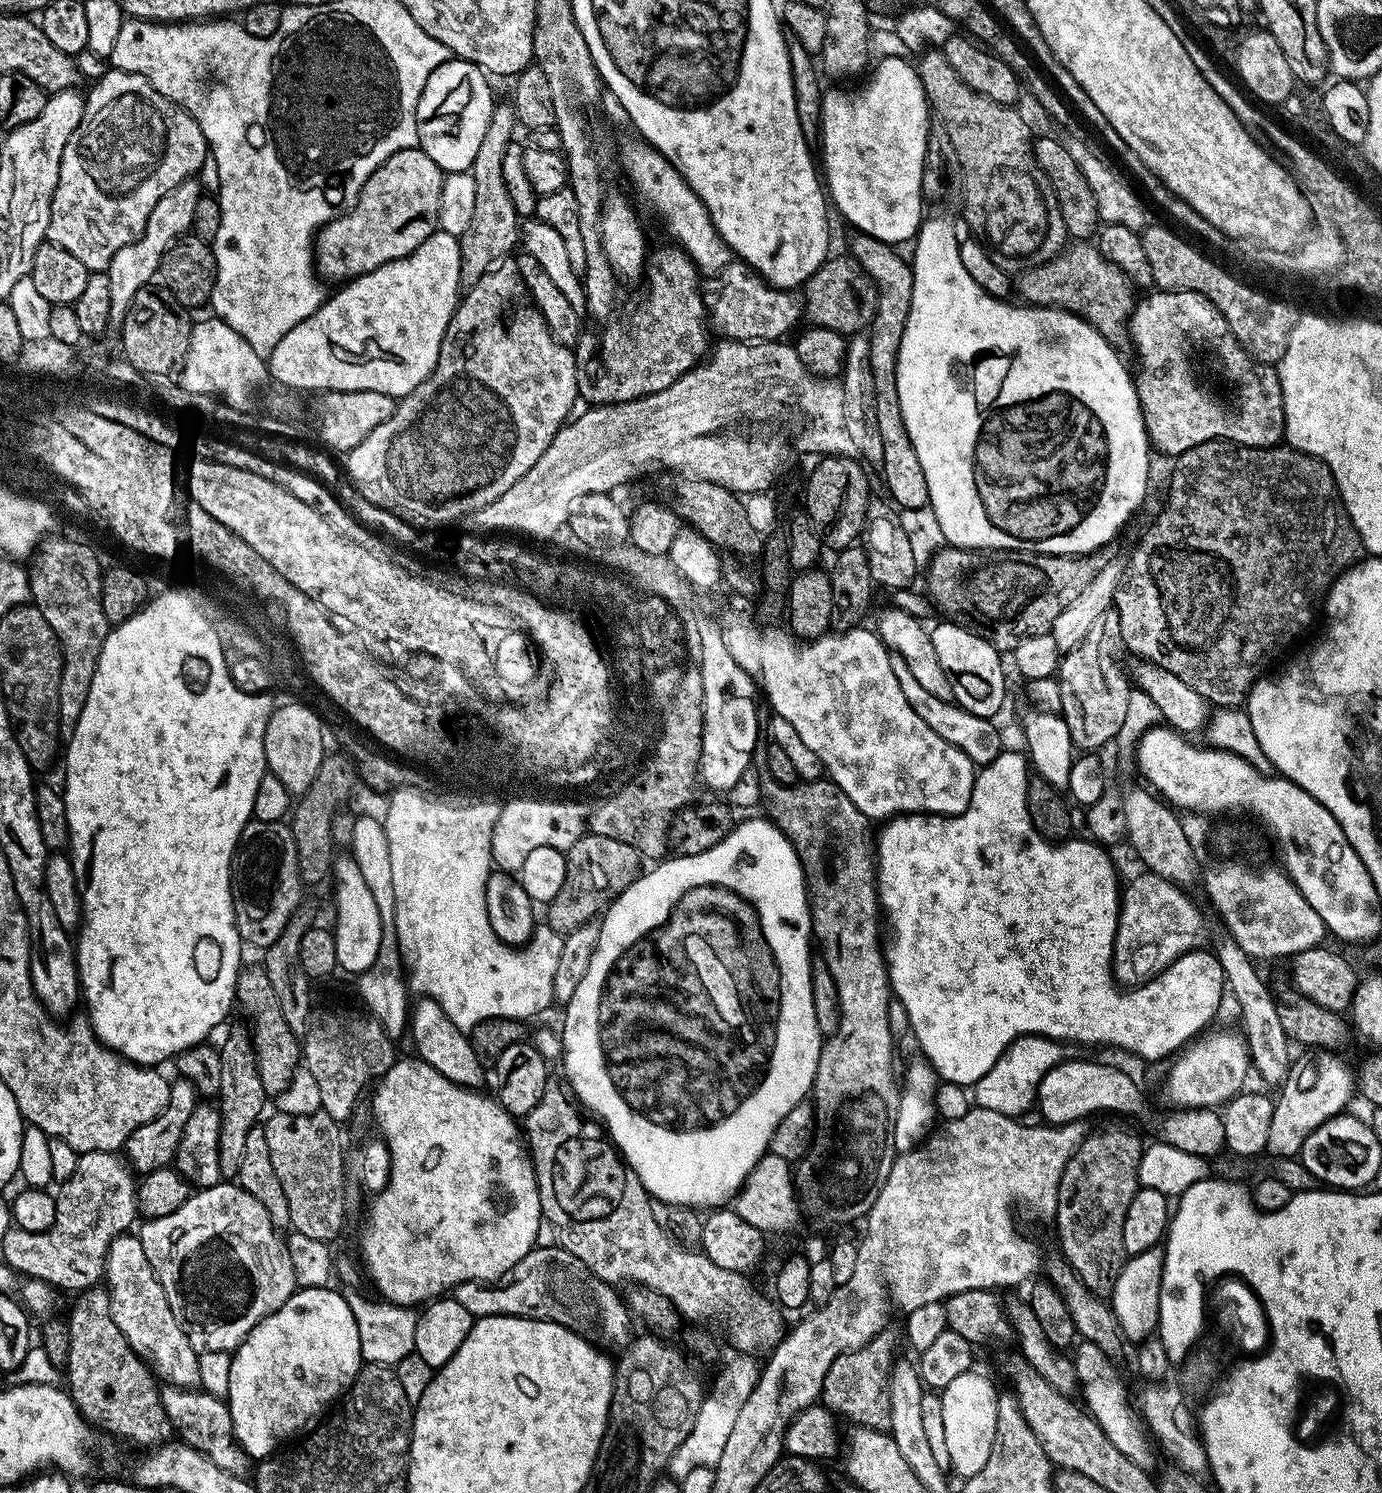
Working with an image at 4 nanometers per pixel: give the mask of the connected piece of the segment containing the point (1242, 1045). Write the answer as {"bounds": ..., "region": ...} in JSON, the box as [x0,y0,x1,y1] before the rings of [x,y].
{"bounds":[1164,1031,1250,1109],"region":[[[1239,1031],[1211,1032],[1197,1039],[1171,1061],[1172,1069],[1164,1080],[1164,1088],[1172,1095],[1172,1104],[1177,1109],[1219,1109],[1240,1095],[1248,1072],[1250,1076],[1248,1042],[1245,1037]]]}

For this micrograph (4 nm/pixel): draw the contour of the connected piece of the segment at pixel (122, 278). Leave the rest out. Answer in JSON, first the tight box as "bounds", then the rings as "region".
{"bounds":[106,179,202,326],"region":[[[199,179],[183,180],[174,190],[158,198],[158,206],[150,210],[142,234],[132,244],[122,246],[118,254],[109,262],[106,269],[110,278],[110,321],[119,326],[124,322],[124,315],[140,288],[147,288],[157,279],[162,258],[169,248],[191,229],[194,222],[194,210],[198,207],[198,198],[202,195]]]}

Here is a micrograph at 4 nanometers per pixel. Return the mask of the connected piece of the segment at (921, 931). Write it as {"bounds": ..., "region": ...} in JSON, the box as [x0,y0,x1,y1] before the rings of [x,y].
{"bounds":[875,751,1226,1086],"region":[[[1001,751],[998,758],[981,767],[976,773],[976,784],[972,787],[968,808],[958,816],[935,814],[905,814],[893,816],[883,825],[875,837],[876,845],[876,891],[880,893],[880,906],[886,924],[893,928],[892,945],[887,945],[888,981],[892,984],[895,999],[904,1007],[908,1024],[920,1043],[923,1059],[932,1065],[941,1081],[975,1086],[1002,1058],[1002,1054],[1019,1036],[1045,1036],[1072,1044],[1109,1044],[1124,1052],[1133,1052],[1144,1060],[1160,1060],[1179,1053],[1189,1042],[1195,1041],[1209,1027],[1208,1023],[1220,1008],[1220,999],[1226,996],[1223,968],[1211,951],[1197,950],[1180,956],[1164,972],[1153,980],[1122,990],[1112,975],[1112,951],[1120,917],[1122,880],[1116,877],[1116,868],[1108,857],[1109,849],[1091,839],[1069,838],[1052,843],[1038,834],[1026,806],[1026,790],[1030,779],[1030,760],[1023,751]]]}

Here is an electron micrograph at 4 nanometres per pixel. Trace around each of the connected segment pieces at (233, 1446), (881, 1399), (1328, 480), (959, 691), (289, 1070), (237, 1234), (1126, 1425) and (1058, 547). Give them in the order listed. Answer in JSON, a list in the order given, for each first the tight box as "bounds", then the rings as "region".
[{"bounds":[158,1386,250,1477],"region":[[[164,1386],[161,1389],[158,1404],[166,1410],[175,1435],[183,1443],[207,1456],[210,1462],[214,1462],[214,1466],[243,1477],[248,1464],[250,1468],[250,1458],[244,1453],[243,1446],[234,1434],[234,1422],[227,1403],[221,1397],[211,1396],[210,1393],[196,1388]]]},{"bounds":[822,1330,897,1432],"region":[[[883,1330],[868,1344],[834,1359],[826,1371],[822,1404],[837,1417],[849,1420],[849,1425],[888,1432],[890,1426],[890,1378],[892,1365],[897,1359],[896,1336]]]},{"bounds":[1114,440,1365,709],"region":[[[1207,440],[1175,457],[1174,464],[1176,469],[1172,472],[1168,501],[1144,537],[1137,542],[1132,557],[1127,557],[1124,579],[1116,591],[1114,607],[1120,623],[1120,639],[1123,647],[1133,652],[1133,657],[1156,664],[1162,670],[1170,670],[1170,674],[1174,674],[1174,678],[1182,678],[1190,690],[1198,690],[1209,705],[1217,709],[1235,708],[1247,701],[1248,692],[1261,679],[1263,672],[1260,671],[1270,667],[1295,642],[1296,635],[1311,626],[1312,619],[1321,611],[1332,581],[1347,568],[1360,563],[1365,555],[1364,544],[1340,501],[1340,491],[1331,470],[1316,456],[1299,452],[1297,448],[1251,448],[1231,444],[1229,440]]]},{"bounds":[931,622,1008,717],"region":[[[943,622],[936,629],[931,629],[931,638],[934,642],[934,651],[938,654],[938,662],[942,662],[942,670],[950,678],[952,687],[952,700],[964,711],[974,714],[975,716],[995,717],[995,712],[1004,704],[1004,691],[1007,690],[1008,684],[1004,681],[1004,664],[1002,654],[990,642],[986,642],[977,634],[966,630],[962,626],[951,622]]]},{"bounds":[235,967,302,1098],"region":[[[241,967],[240,977],[236,979],[235,1003],[252,1019],[250,1028],[251,1047],[258,1066],[258,1074],[262,1078],[262,1086],[269,1097],[275,1098],[290,1086],[296,1069],[302,1064],[302,1044],[286,1026],[286,1018],[282,1018],[282,1009],[278,1007],[278,998],[274,994],[274,986],[270,986],[270,978],[266,978],[263,967]]]},{"bounds":[138,1182,298,1353],"region":[[[221,1182],[213,1188],[202,1188],[193,1191],[174,1214],[166,1214],[157,1220],[145,1219],[144,1225],[138,1229],[138,1235],[142,1242],[142,1250],[146,1250],[146,1258],[150,1258],[150,1266],[156,1271],[158,1282],[162,1282],[162,1290],[166,1290],[166,1302],[170,1302],[170,1310],[174,1310],[174,1318],[178,1318],[178,1326],[182,1326],[184,1333],[190,1338],[190,1346],[194,1346],[196,1352],[219,1352],[233,1353],[243,1340],[250,1334],[258,1322],[262,1322],[274,1310],[278,1310],[297,1291],[298,1285],[295,1278],[294,1266],[291,1264],[289,1245],[280,1241],[281,1233],[271,1224],[267,1210],[263,1208],[258,1198],[252,1197],[246,1190],[240,1188],[236,1182]]]},{"bounds":[1074,1340,1152,1469],"region":[[[1080,1340],[1074,1348],[1074,1363],[1078,1392],[1079,1395],[1084,1395],[1082,1404],[1088,1415],[1094,1418],[1094,1422],[1098,1422],[1098,1426],[1102,1426],[1102,1434],[1106,1434],[1106,1438],[1110,1438],[1110,1442],[1114,1442],[1114,1446],[1118,1446],[1118,1450],[1130,1458],[1130,1462],[1139,1468],[1151,1469],[1152,1448],[1148,1445],[1148,1436],[1128,1401],[1128,1388],[1124,1385],[1119,1370],[1112,1365],[1115,1364],[1113,1357],[1098,1350],[1094,1342]]]},{"bounds":[896,216,1150,556],"region":[[[932,216],[921,219],[920,231],[914,237],[916,253],[910,256],[912,265],[912,277],[914,278],[914,294],[910,302],[910,314],[906,318],[906,330],[902,334],[902,346],[898,350],[898,366],[896,377],[898,378],[898,402],[902,402],[902,418],[906,422],[906,434],[910,434],[910,442],[914,442],[914,454],[918,454],[918,462],[922,462],[922,470],[926,474],[926,486],[928,487],[928,502],[937,515],[938,525],[942,528],[945,541],[953,548],[974,548],[977,550],[1007,550],[1010,552],[1039,552],[1042,556],[1086,556],[1090,552],[1099,552],[1120,532],[1120,527],[1136,512],[1136,507],[1144,500],[1148,492],[1148,452],[1150,453],[1150,441],[1148,432],[1144,429],[1144,415],[1140,413],[1140,399],[1136,397],[1136,385],[1133,373],[1128,373],[1126,365],[1120,361],[1121,353],[1113,348],[1111,342],[1093,324],[1081,321],[1080,328],[1076,328],[1077,321],[1067,313],[1057,308],[1038,308],[1025,306],[1023,303],[1007,304],[1007,299],[992,296],[970,274],[966,274],[966,266],[962,266],[960,257],[961,237],[956,236],[956,224],[948,216]]]}]

